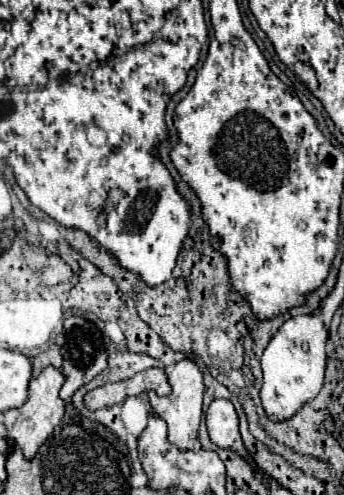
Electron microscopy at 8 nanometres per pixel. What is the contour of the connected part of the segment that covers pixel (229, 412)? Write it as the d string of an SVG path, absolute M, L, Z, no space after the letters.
M214 400L206 410L206 428L210 440L218 448L242 454L242 440L238 432L238 414L230 400Z

